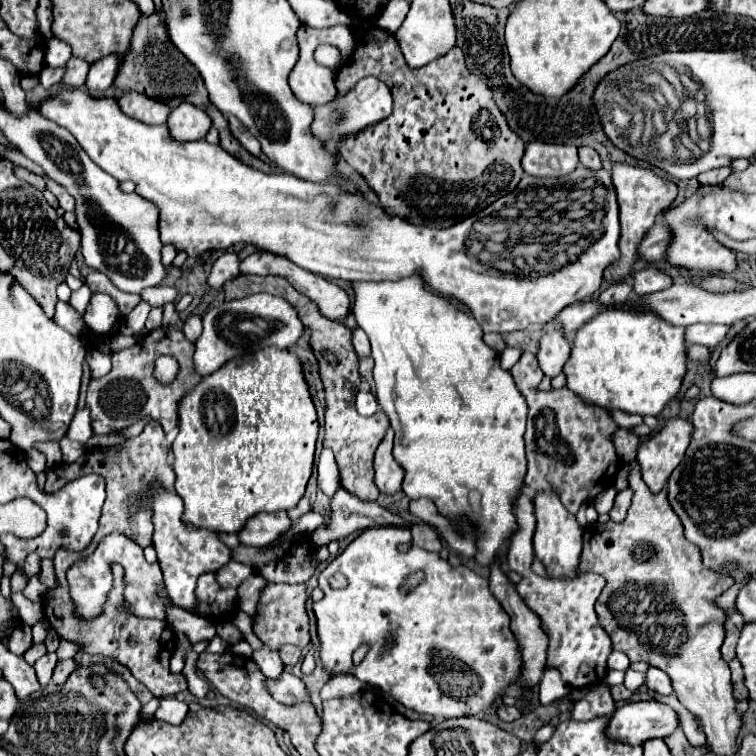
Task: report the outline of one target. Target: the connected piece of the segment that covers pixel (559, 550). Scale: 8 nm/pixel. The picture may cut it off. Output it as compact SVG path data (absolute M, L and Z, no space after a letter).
M540 491L534 495L534 517L536 517L536 533L534 533L534 553L546 565L548 573L554 577L576 577L576 565L582 551L582 525L576 521L572 513L568 513L556 491Z

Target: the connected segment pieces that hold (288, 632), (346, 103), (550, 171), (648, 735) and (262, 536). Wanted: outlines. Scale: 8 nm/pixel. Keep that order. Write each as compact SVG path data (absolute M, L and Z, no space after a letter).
M268 583L260 591L260 599L254 615L254 633L256 637L278 649L284 643L294 643L298 647L306 647L310 643L310 619L306 613L308 591L305 584L284 585L284 583Z
M364 77L360 79L348 93L336 95L330 103L326 105L316 105L314 107L314 121L312 121L312 135L320 139L326 147L338 147L340 139L346 135L356 135L382 119L386 119L392 113L392 93L390 89L376 77Z
M533 141L526 145L522 157L522 167L534 177L558 177L568 175L578 167L578 149L574 145L550 145L543 141Z
M628 701L614 711L606 725L606 737L612 741L642 745L654 737L666 737L678 725L676 713L656 701Z
M286 511L262 512L254 515L238 531L238 539L242 545L248 545L248 547L264 547L264 545L270 545L272 541L276 541L282 533L286 533L290 529L290 525L292 525L292 521L286 515Z

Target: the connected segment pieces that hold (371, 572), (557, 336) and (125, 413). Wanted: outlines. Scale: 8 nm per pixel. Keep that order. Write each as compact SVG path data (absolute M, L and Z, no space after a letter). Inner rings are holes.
M374 527L362 531L318 577L318 585L324 591L324 599L314 603L314 613L318 619L320 635L320 657L328 675L336 673L354 673L362 683L380 687L390 693L404 707L418 713L432 715L436 719L474 715L484 711L494 703L500 691L518 679L520 673L520 653L516 639L510 631L510 619L500 603L488 589L488 581L482 579L472 569L460 565L452 567L448 561L442 561L438 553L430 553L420 547L412 547L408 553L400 553L398 543L410 543L412 535L408 529L400 527ZM422 569L426 573L424 581L410 593L400 593L400 583L408 571ZM332 573L344 573L348 587L334 591L328 583ZM380 619L388 619L380 633ZM392 635L396 645L392 651L382 651L384 639ZM360 645L368 645L368 653L362 663L352 665L352 655Z
M550 331L540 339L540 349L536 353L540 369L546 377L556 377L570 355L570 343L564 339L562 331Z
M164 327L150 331L134 347L116 351L112 355L112 371L100 379L92 379L88 385L86 405L90 407L90 413L92 413L94 433L96 435L112 433L140 421L142 417L156 419L162 425L164 433L170 433L178 423L176 407L178 407L180 395L188 393L194 387L194 383L200 381L200 375L194 369L192 355L194 355L194 343L188 343L182 331L172 331ZM160 355L174 355L180 361L180 373L176 381L170 385L160 385L152 377L154 359Z

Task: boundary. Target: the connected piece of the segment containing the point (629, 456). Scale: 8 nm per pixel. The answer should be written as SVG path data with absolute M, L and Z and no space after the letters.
M620 429L620 431L616 431L616 449L618 449L620 459L622 459L624 463L632 463L632 461L636 459L640 441L642 441L642 437L636 435L636 433L632 433L630 429Z

